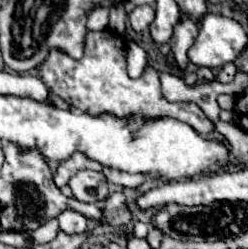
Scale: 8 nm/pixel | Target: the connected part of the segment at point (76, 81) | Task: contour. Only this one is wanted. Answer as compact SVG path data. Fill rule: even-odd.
M90 31L84 45L84 57L80 61L68 57L66 53L52 49L46 61L40 65L40 79L48 87L48 91L62 101L66 101L72 109L84 113L116 113L116 115L132 115L138 113L142 117L174 117L192 125L200 135L210 135L214 131L212 121L204 115L204 111L194 103L170 103L164 99L160 89L160 75L146 67L140 79L130 79L126 73L126 47L122 37L112 31Z

